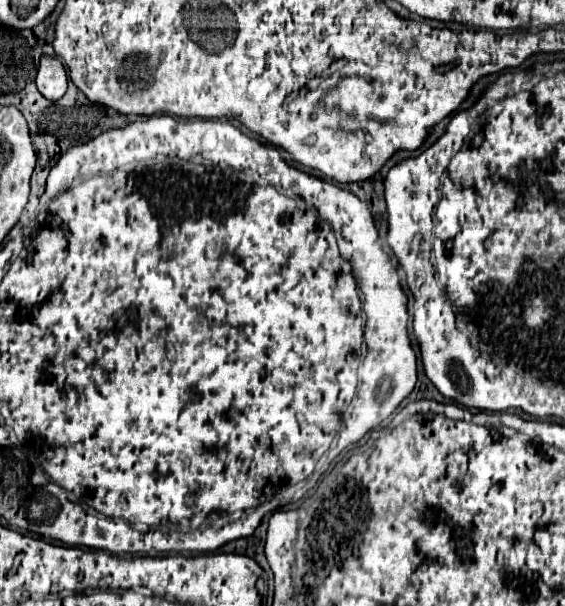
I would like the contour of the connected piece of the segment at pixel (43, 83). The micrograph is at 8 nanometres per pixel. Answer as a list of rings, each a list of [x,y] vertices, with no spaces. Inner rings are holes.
[[[42,57],[38,65],[38,75],[36,75],[36,87],[38,91],[48,99],[48,101],[58,101],[68,87],[68,75],[60,59],[56,57]]]

